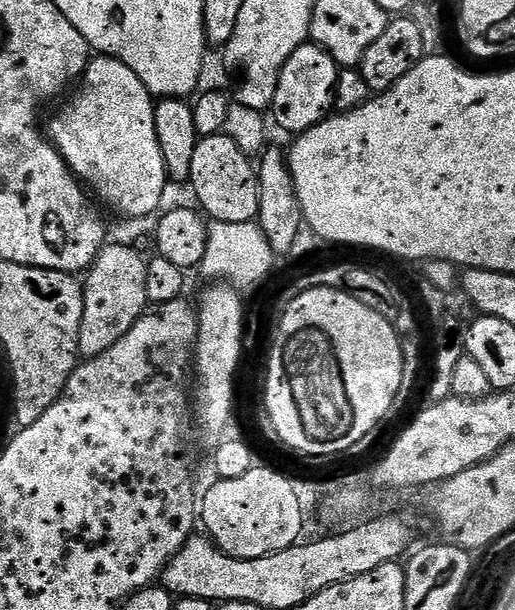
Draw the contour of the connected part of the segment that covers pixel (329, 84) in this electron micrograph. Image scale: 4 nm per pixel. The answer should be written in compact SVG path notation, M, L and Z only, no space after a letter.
M301 44L280 70L280 82L276 82L276 98L272 105L275 122L289 134L297 134L312 130L312 126L326 119L334 107L339 71L337 62L319 44Z

